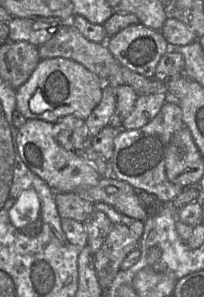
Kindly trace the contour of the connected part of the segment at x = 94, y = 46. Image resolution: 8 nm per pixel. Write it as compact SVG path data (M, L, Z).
M67 21L50 40L38 47L41 59L63 57L74 60L105 83L115 85L119 81L120 63L109 51L106 43L93 42Z

